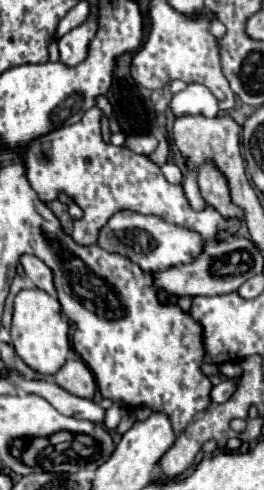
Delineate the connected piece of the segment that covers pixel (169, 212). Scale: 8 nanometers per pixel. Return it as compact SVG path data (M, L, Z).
M93 106L85 116L71 126L61 126L39 138L33 138L19 154L25 166L25 176L31 188L39 194L41 202L51 202L65 192L85 212L79 220L79 232L75 232L77 244L95 244L101 228L109 218L121 210L155 214L163 220L197 230L205 242L225 240L239 230L239 220L223 220L215 208L193 212L181 186L169 184L159 166L147 160L147 156L135 154L129 148L105 144L101 138L103 112Z

